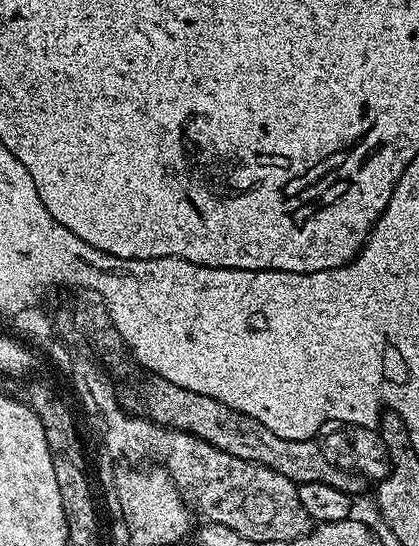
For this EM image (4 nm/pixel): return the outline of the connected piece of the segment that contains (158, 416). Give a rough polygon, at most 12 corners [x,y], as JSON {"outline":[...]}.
{"outline":[[167,379],[133,391],[135,413],[191,433],[297,486],[339,489],[316,439],[285,439]]}

